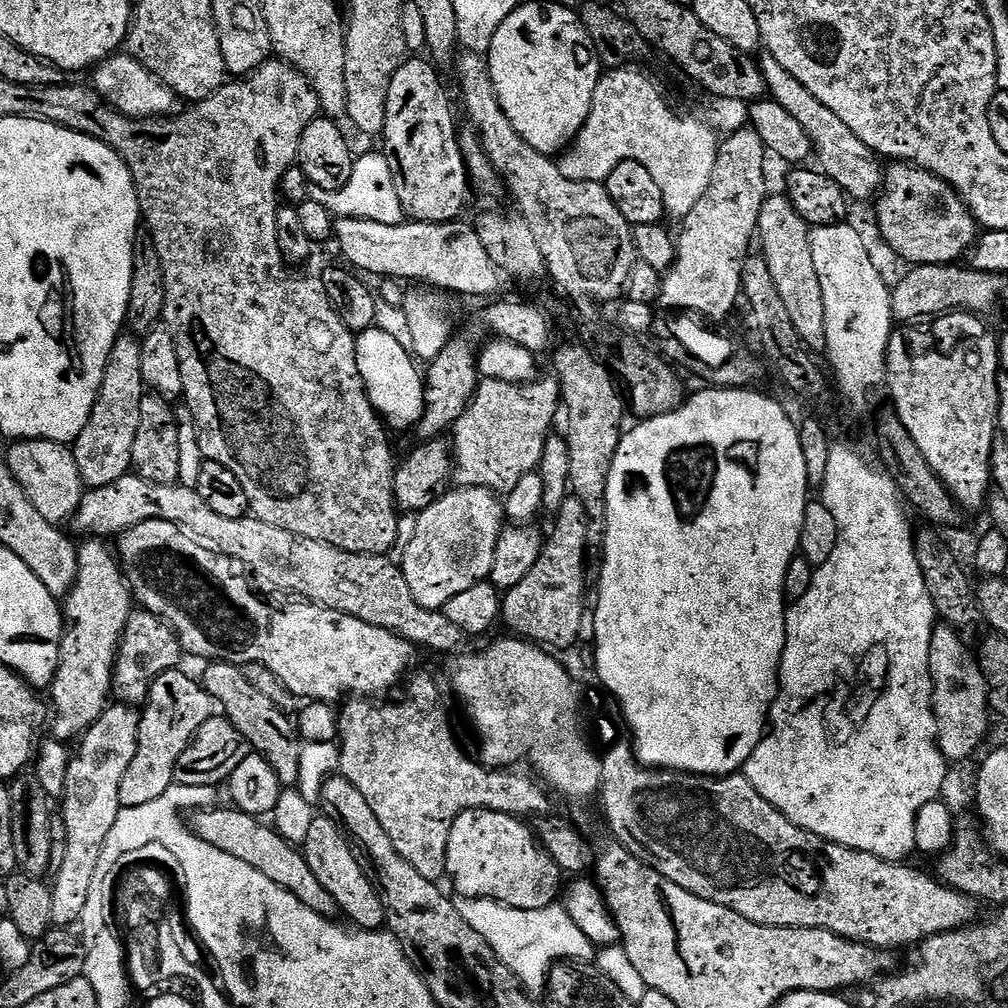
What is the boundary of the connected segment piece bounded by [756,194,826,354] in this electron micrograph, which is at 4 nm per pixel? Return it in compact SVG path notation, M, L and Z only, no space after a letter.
M772 194L764 201L762 214L758 214L756 235L761 248L759 251L770 268L775 285L778 286L779 297L782 298L783 305L794 322L794 330L798 330L798 338L802 338L804 347L809 352L823 353L826 349L826 306L818 270L814 270L809 224L801 218L798 210L794 210L787 195Z

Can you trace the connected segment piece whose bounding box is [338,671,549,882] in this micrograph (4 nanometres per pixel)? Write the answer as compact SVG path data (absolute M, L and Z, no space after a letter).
M415 672L407 677L408 689L397 704L379 704L381 701L376 698L352 698L343 705L344 709L339 709L339 775L354 782L362 798L366 798L370 810L374 810L374 818L378 818L382 830L390 834L394 850L398 850L422 878L440 882L448 871L446 846L450 842L450 830L463 812L485 808L517 818L532 818L549 811L548 796L544 793L545 785L535 775L516 772L520 770L489 770L479 759L471 760L452 733L439 682L428 672Z

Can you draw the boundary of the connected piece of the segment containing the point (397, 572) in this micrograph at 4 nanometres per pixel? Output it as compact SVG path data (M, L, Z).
M129 474L118 478L118 482L110 482L110 486L88 488L71 518L70 528L80 538L116 538L120 533L151 520L178 526L178 530L196 545L220 556L228 556L241 569L249 568L244 570L280 592L293 592L301 601L362 618L362 622L390 630L414 646L420 647L421 644L432 652L456 654L463 649L460 647L464 643L469 643L470 637L458 630L444 611L418 606L418 602L414 602L414 594L410 594L410 586L406 586L404 569L397 561L395 564L391 560L391 555L338 550L326 542L314 542L314 538L290 534L290 530L282 530L282 526L270 526L270 522L257 520L251 514L242 518L222 518L222 514L210 510L210 506L202 502L196 489L186 488L179 482L155 484Z

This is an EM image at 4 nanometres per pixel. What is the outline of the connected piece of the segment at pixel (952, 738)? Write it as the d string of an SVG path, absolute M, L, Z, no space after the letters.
M937 623L930 638L930 678L932 679L932 709L936 719L936 744L945 760L968 760L980 748L988 732L988 683L979 659L970 649L969 641L949 624Z

